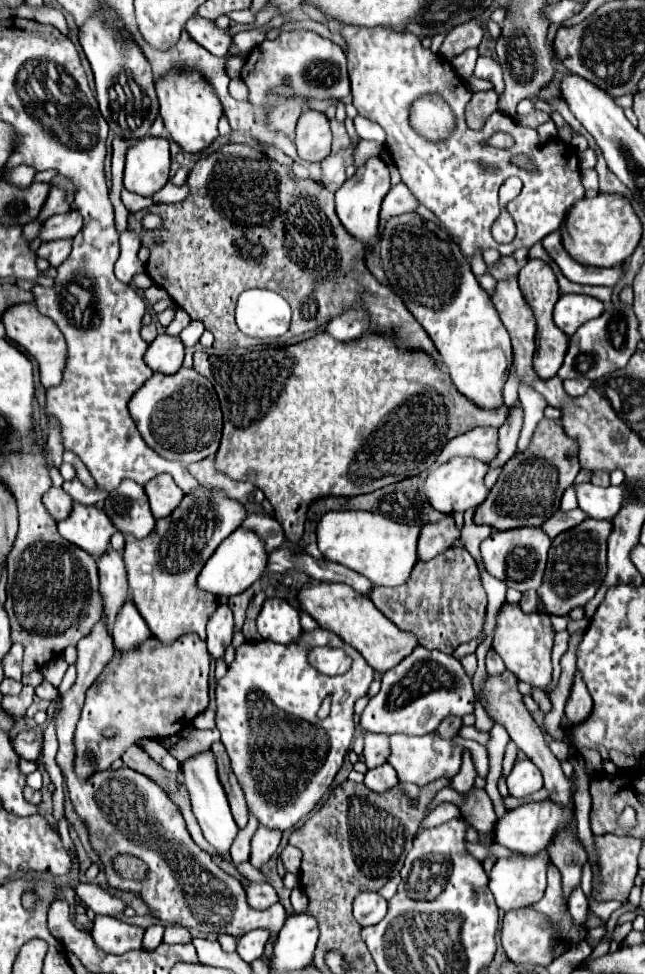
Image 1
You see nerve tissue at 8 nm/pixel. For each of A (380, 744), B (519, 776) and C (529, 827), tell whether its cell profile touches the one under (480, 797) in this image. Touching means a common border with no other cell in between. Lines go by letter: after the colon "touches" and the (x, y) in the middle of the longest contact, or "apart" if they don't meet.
A: apart
B: apart
C: touches (492, 831)

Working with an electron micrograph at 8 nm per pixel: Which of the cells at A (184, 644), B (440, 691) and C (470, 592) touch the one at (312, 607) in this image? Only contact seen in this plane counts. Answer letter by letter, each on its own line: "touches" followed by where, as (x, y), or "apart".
A: apart
B: touches (402, 660)
C: touches (391, 621)

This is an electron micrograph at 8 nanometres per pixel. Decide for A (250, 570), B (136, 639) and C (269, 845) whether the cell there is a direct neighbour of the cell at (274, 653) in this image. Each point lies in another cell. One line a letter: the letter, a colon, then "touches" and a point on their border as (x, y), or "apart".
A: apart
B: apart
C: touches (270, 829)

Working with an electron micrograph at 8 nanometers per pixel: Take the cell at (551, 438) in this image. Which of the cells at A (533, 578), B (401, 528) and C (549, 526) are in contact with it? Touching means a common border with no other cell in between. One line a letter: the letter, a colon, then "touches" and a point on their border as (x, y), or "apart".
A: touches (516, 528)
B: apart
C: touches (547, 517)

